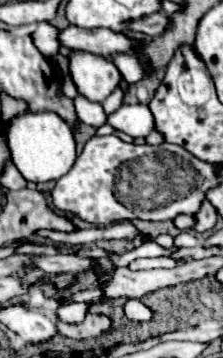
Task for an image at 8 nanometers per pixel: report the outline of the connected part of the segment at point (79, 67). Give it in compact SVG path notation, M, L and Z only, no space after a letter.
M76 51L70 57L70 75L80 91L90 101L102 103L122 81L120 71L114 63L100 55Z

